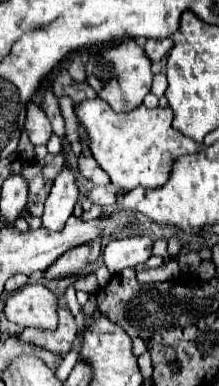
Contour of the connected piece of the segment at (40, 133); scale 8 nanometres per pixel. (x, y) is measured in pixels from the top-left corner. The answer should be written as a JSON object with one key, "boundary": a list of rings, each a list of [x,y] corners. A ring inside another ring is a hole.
{"boundary":[[[30,101],[30,105],[26,107],[26,123],[24,129],[32,141],[32,145],[46,145],[50,135],[52,135],[52,127],[50,127],[50,119],[46,117],[46,113],[34,105]]]}

